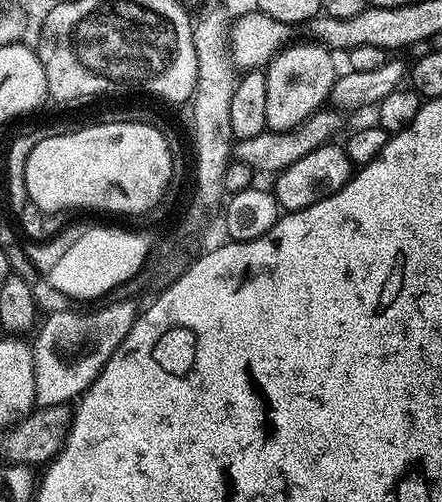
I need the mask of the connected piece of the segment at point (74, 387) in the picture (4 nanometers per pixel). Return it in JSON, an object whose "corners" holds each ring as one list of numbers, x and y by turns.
{"corners":[[114,301,91,313,54,313,37,330,34,350,34,400,39,406,64,405,82,396,98,372,112,360,116,347,132,331,136,308,130,301]]}

